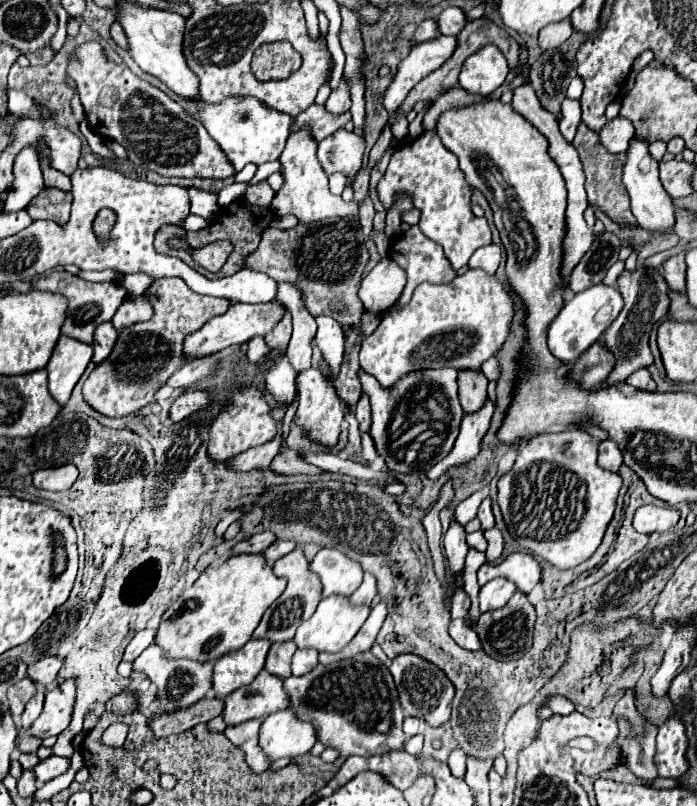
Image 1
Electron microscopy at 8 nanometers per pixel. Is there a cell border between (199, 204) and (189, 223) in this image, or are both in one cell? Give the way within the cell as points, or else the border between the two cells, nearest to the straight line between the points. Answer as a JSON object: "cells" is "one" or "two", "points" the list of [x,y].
{"cells":"two","points":[[190,214],[203,217],[204,219],[210,221]]}

